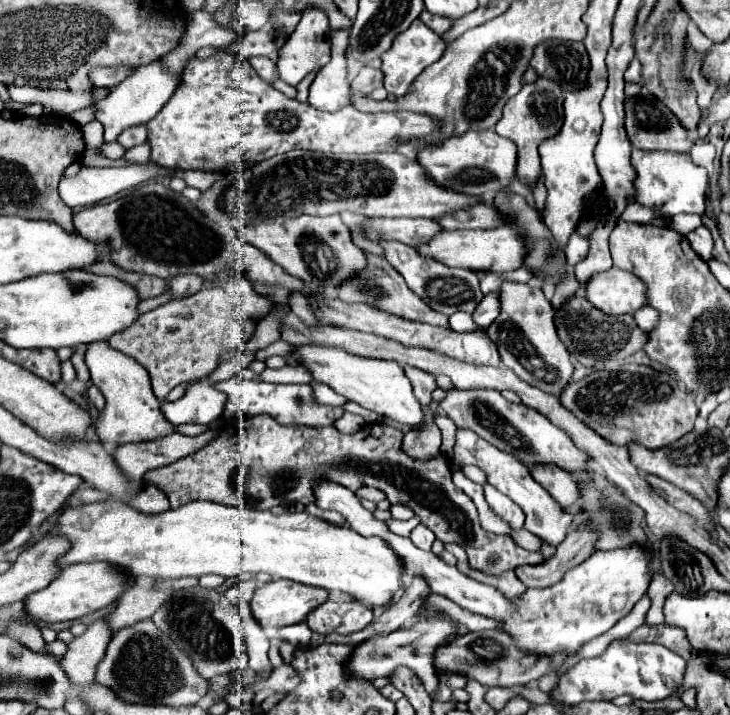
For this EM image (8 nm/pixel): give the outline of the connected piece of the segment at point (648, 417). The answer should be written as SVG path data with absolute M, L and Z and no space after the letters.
M626 363L612 371L594 371L576 383L572 381L562 389L560 401L604 439L610 439L618 445L638 441L648 449L664 447L666 443L674 443L674 439L690 433L698 417L694 393L678 385L670 373L636 363Z

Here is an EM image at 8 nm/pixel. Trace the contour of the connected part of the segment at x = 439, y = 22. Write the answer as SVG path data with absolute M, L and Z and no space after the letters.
M422 11L420 19L422 19L424 25L428 25L436 35L444 35L444 33L450 31L450 27L452 27L452 19L438 17L438 15L430 15L428 11Z

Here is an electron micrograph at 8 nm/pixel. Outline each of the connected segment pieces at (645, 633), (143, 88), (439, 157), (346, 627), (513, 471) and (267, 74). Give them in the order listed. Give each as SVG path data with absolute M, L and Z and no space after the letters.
M644 623L644 625L636 627L630 635L626 635L622 641L630 641L630 643L658 643L658 645L664 645L666 649L678 653L686 661L694 655L694 647L690 645L690 641L686 637L686 631L682 627L668 625L668 623L660 623L660 625Z
M160 59L134 69L134 73L128 79L124 79L120 85L116 85L106 99L96 103L96 119L104 125L104 141L106 143L116 141L116 137L126 127L148 123L174 95L178 85L180 85L180 79L174 77Z
M468 131L460 137L448 137L438 145L426 145L418 151L416 161L424 167L426 175L452 191L466 195L494 195L508 187L516 169L516 145L510 139L488 131Z
M326 601L306 617L306 625L320 635L352 635L362 631L372 621L372 611L362 601Z
M458 429L452 457L454 457L454 465L460 465L460 467L464 465L482 467L488 475L488 483L498 487L498 491L502 491L504 495L508 495L514 503L522 507L522 511L526 513L524 527L530 533L538 535L544 543L554 547L566 539L566 533L574 521L574 515L566 513L562 507L558 507L558 503L554 503L550 493L540 483L534 481L534 477L530 475L530 469L524 463L518 463L518 459L514 459L512 455L506 455L504 451L498 451L492 443L480 439L474 431L468 431L468 429Z
M250 57L248 59L250 65L256 69L258 75L262 75L262 79L266 83L274 83L278 79L278 73L276 73L276 63L268 57Z

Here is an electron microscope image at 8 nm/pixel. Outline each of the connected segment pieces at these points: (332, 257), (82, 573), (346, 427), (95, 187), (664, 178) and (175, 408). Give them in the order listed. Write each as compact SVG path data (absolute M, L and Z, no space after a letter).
M340 215L274 219L274 223L256 223L254 227L242 227L240 235L250 245L260 249L270 261L280 265L288 275L298 277L312 287L336 289L348 279L360 275L368 265L366 253L352 243L350 229L342 223Z
M78 563L78 565L64 567L46 589L32 593L24 601L24 609L30 619L40 621L44 625L74 621L86 613L98 611L114 603L126 589L126 585L128 585L126 575L118 575L118 571L114 571L114 567L110 567L108 563Z
M344 413L334 425L338 425L338 429L342 429L344 433L354 433L354 431L358 431L358 427L364 425L364 419L354 413Z
M150 163L148 169L144 167L136 167L136 165L130 165L130 167L104 167L104 169L90 169L90 167L82 167L78 171L78 175L74 177L62 177L60 181L60 197L62 201L68 205L68 207L90 207L90 205L96 205L104 199L110 199L114 197L116 193L124 191L124 189L130 189L138 183L144 183L148 179L154 179L156 175L174 175L174 171L168 171L164 167L158 167L154 163Z
M632 151L632 165L636 169L636 201L650 207L658 217L674 217L680 213L704 213L704 193L708 187L708 171L696 165L690 155L670 151Z
M200 379L188 385L182 399L174 403L164 403L164 417L174 423L202 423L208 425L222 415L226 407L226 395L222 395L210 379Z

